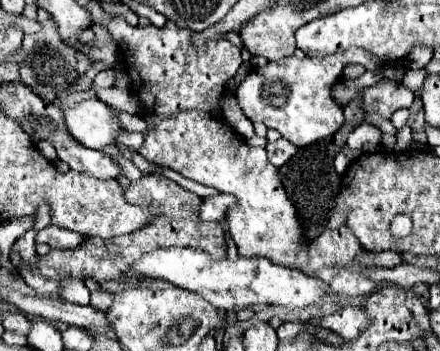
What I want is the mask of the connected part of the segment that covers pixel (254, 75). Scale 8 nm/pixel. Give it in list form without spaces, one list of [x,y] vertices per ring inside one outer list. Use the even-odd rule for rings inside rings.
[[[358,48],[324,58],[286,56],[250,72],[238,84],[236,100],[248,120],[264,122],[268,128],[278,130],[282,138],[302,148],[316,140],[332,136],[344,124],[342,106],[334,102],[330,90],[340,78],[342,68],[348,64],[362,64],[366,70],[376,70],[380,66],[378,58]]]

